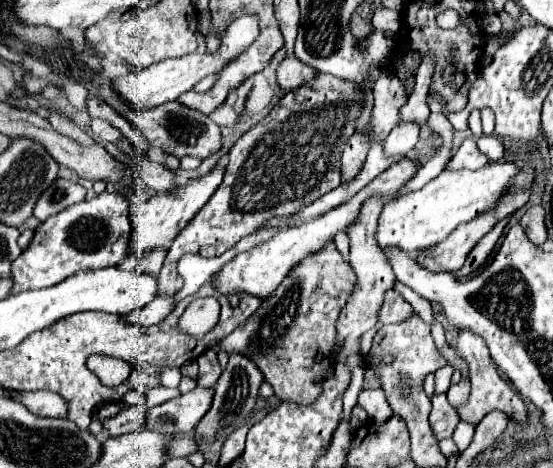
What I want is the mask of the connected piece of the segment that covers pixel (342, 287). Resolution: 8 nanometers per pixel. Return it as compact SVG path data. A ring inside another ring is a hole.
M328 244L328 248L324 248L322 252L294 266L292 272L284 278L284 282L276 288L276 294L268 296L264 304L244 324L240 324L232 334L220 340L220 352L248 356L260 368L266 382L272 384L274 394L282 402L312 404L312 400L316 400L316 396L320 396L322 392L328 368L332 368L334 364L336 318L340 318L340 310L348 302L348 296L352 294L354 286L356 286L356 274L352 272L352 266L340 256L334 244Z

